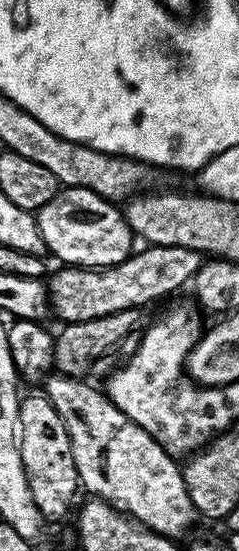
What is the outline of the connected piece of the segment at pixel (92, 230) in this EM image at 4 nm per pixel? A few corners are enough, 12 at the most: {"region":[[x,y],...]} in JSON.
{"region":[[63,188],[37,213],[48,253],[103,269],[133,252],[126,215]]}

